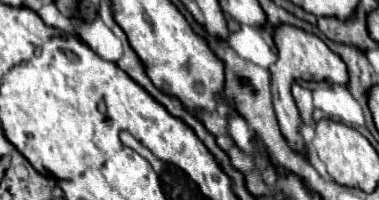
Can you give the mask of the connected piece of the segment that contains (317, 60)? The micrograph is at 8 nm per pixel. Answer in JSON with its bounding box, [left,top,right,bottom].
[270,25,348,157]

